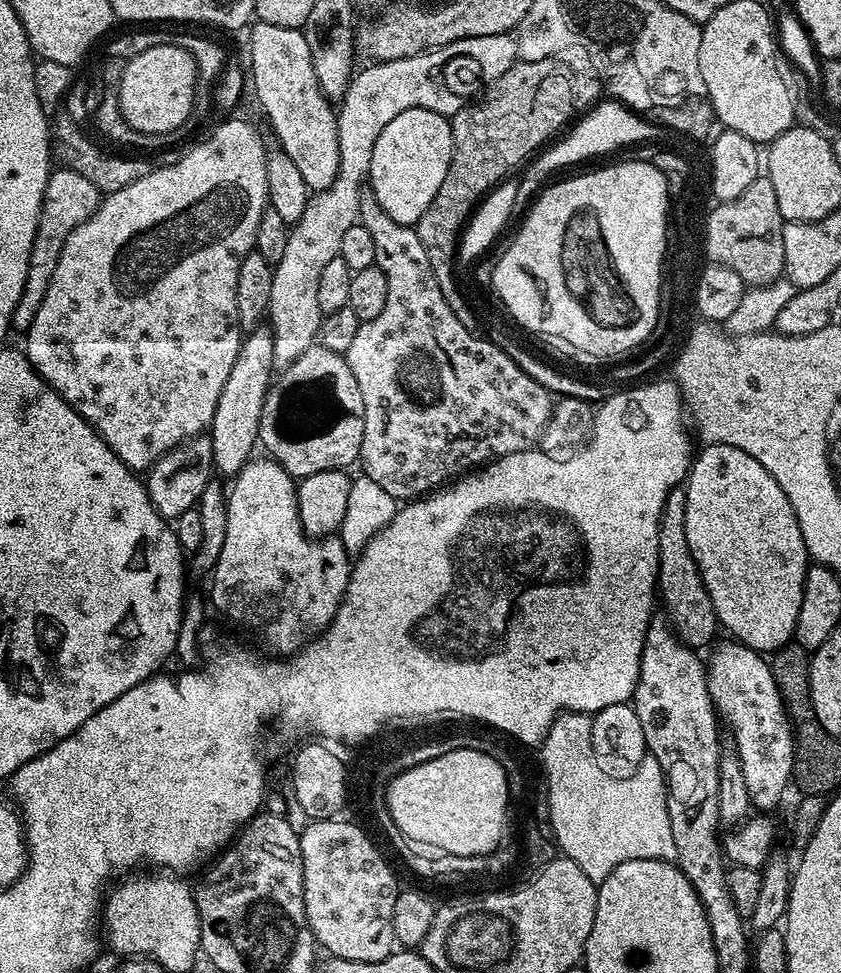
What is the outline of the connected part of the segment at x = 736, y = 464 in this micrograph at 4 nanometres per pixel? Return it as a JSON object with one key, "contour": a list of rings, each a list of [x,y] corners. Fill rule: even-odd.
{"contour":[[[709,444],[701,447],[695,453],[692,467],[686,477],[686,542],[690,542],[690,554],[694,554],[694,562],[698,562],[698,570],[702,574],[702,582],[706,582],[706,590],[710,594],[710,602],[714,602],[716,619],[719,627],[724,628],[729,637],[735,638],[747,648],[761,654],[775,653],[776,649],[783,648],[796,635],[796,623],[798,622],[798,606],[802,606],[802,590],[804,589],[804,576],[810,567],[810,557],[806,546],[802,542],[802,530],[798,526],[798,518],[790,506],[790,498],[782,494],[782,486],[774,482],[772,475],[758,462],[758,458],[750,458],[746,450],[738,450],[734,446],[725,444]]]}

